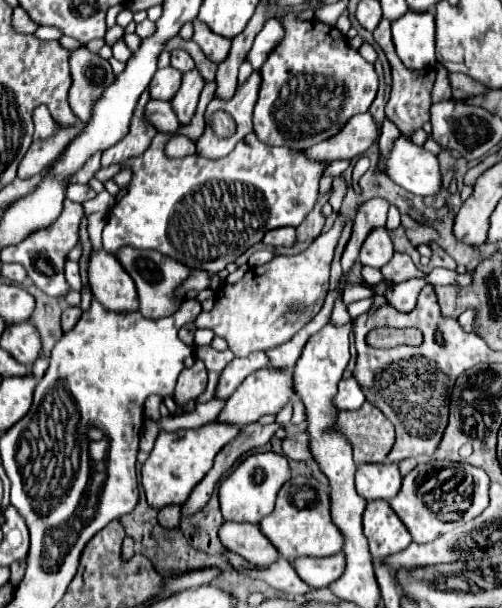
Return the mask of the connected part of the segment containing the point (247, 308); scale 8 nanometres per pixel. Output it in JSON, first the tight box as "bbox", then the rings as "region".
{"bbox":[195,215,345,358],"region":[[[337,215],[333,227],[327,233],[321,233],[303,253],[293,257],[273,257],[273,261],[269,261],[267,265],[247,271],[239,283],[225,285],[217,293],[213,311],[201,311],[195,319],[195,325],[213,329],[227,341],[229,349],[239,358],[247,357],[255,351],[273,349],[289,341],[323,307],[329,291],[331,261],[343,227],[345,217]]]}

